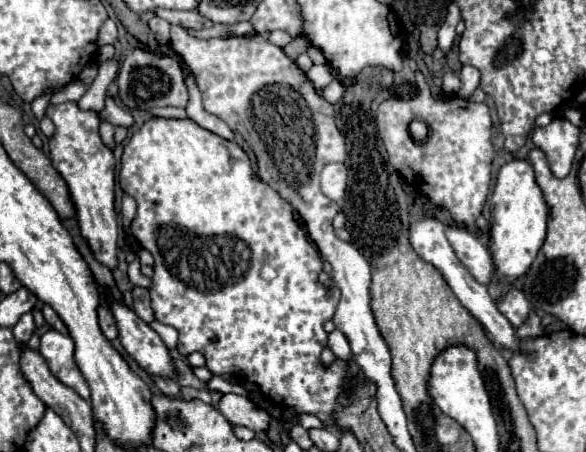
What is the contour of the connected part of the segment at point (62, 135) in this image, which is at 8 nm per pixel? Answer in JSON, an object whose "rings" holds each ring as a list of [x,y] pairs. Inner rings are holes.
{"rings":[[[75,102],[57,106],[49,104],[47,116],[55,124],[55,136],[49,140],[49,156],[55,170],[67,182],[81,236],[93,250],[95,258],[109,270],[115,270],[119,264],[119,226],[115,212],[116,160],[113,152],[99,138],[99,116],[95,112],[79,110]]]}

